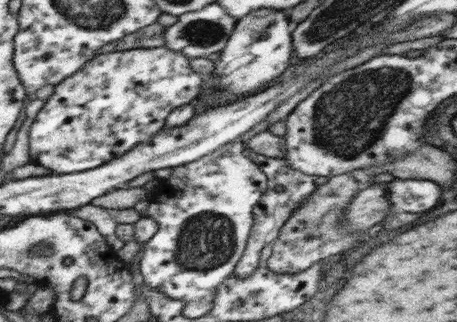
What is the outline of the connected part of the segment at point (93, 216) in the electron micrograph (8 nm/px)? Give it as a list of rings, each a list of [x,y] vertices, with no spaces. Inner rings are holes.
[[[87,204],[81,208],[67,210],[65,212],[79,216],[81,219],[91,221],[107,240],[107,244],[113,245],[115,249],[121,249],[124,246],[124,242],[116,235],[118,223],[113,216],[113,210]]]

